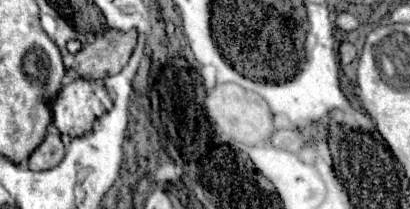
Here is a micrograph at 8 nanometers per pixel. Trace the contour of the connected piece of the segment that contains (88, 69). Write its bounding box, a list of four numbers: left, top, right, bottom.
[72,29,136,79]

